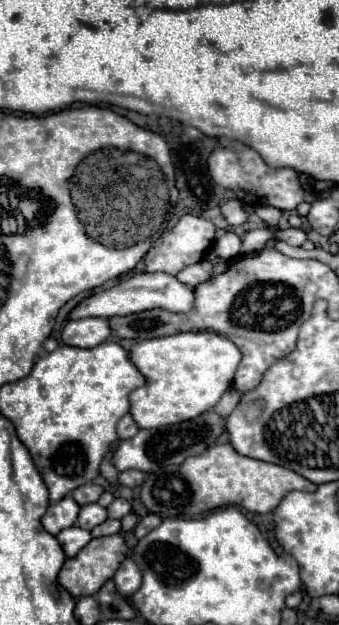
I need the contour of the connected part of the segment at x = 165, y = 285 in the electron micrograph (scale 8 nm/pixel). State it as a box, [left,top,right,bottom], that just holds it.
[68,273,194,321]

